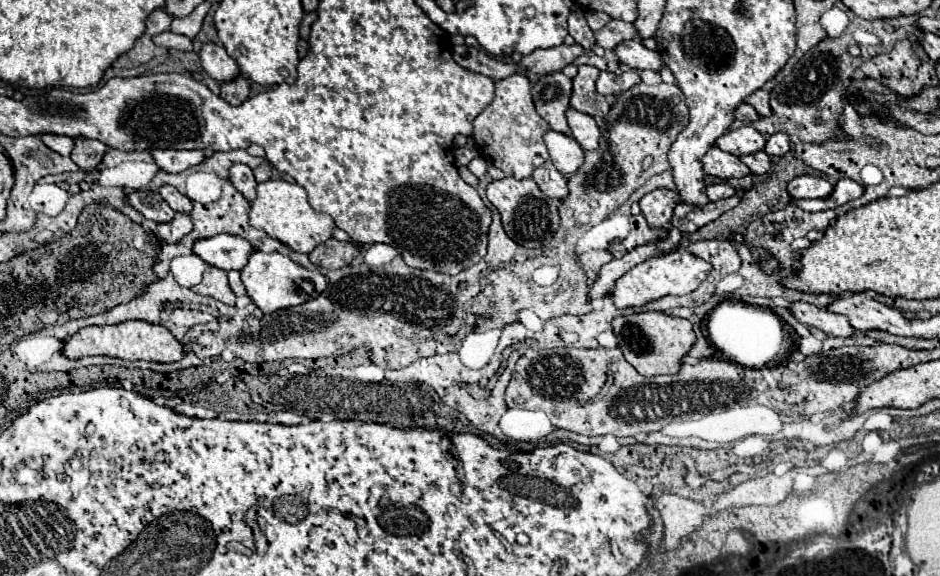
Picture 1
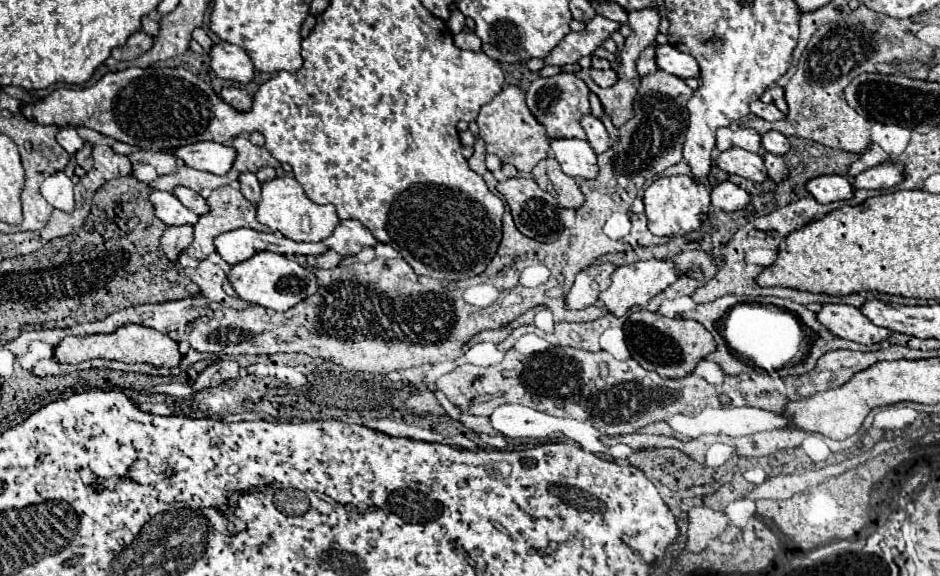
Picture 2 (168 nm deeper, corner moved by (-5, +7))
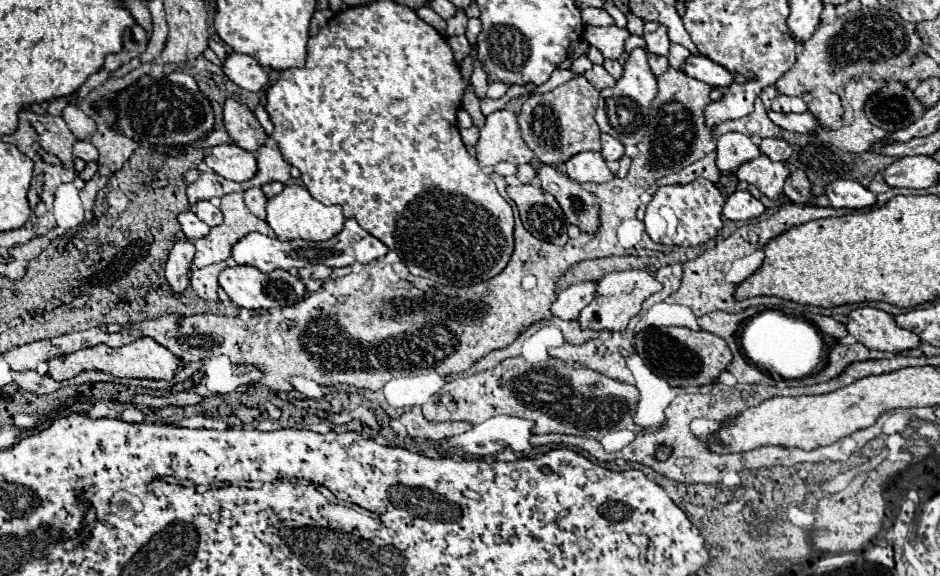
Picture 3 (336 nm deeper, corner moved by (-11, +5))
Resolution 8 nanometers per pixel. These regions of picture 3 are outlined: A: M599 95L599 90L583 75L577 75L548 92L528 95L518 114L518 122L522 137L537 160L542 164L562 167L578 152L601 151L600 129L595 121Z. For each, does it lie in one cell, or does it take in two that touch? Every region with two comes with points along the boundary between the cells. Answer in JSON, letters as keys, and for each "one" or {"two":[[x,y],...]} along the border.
{"A":"one"}

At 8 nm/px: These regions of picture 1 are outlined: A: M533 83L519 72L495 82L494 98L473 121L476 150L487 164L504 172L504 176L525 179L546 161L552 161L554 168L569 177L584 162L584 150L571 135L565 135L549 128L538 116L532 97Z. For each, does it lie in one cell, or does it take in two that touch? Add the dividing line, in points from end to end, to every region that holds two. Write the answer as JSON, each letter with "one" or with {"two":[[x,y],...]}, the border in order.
{"A":{"two":[[548,127],[542,137],[549,159]]}}

